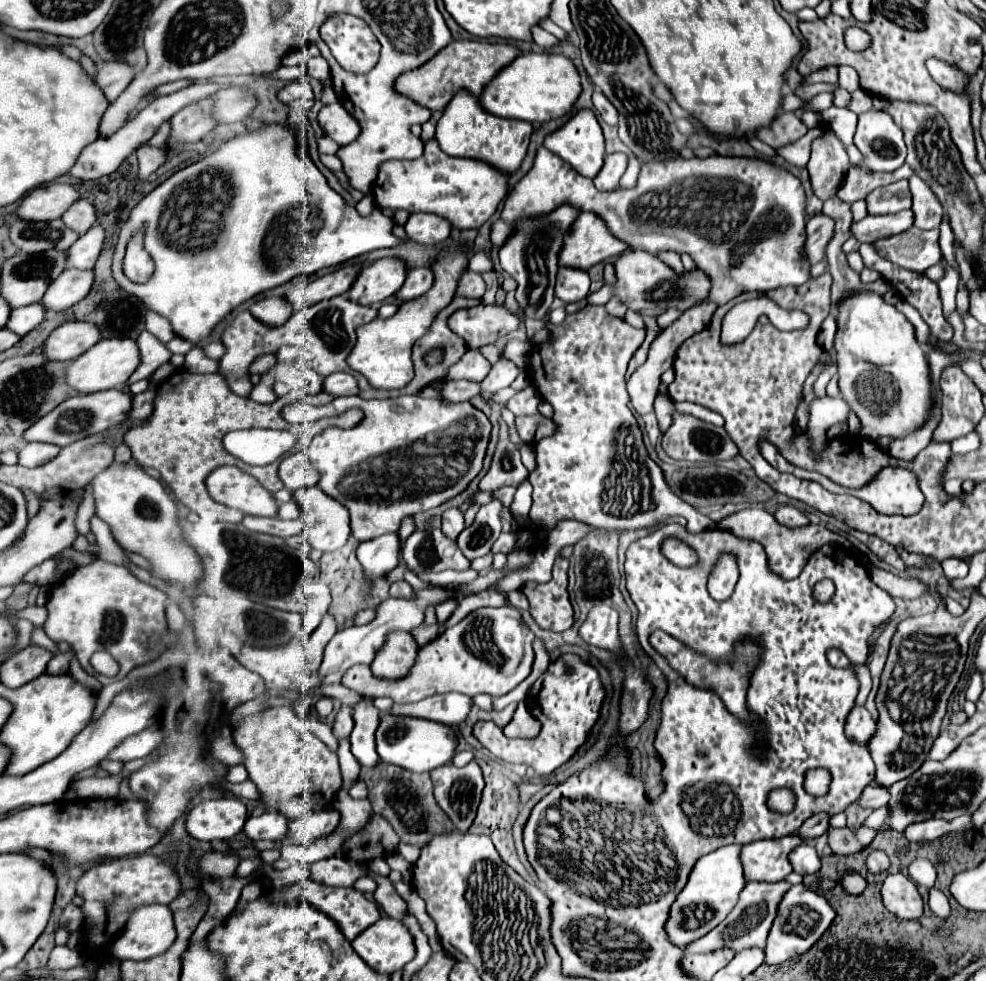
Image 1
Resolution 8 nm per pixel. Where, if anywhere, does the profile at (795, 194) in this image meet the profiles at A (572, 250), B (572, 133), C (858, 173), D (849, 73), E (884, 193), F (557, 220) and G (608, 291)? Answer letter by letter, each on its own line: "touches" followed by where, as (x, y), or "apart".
A: touches (607, 227)
B: touches (567, 162)
C: apart
D: apart
E: apart
F: touches (548, 213)
G: touches (708, 280)

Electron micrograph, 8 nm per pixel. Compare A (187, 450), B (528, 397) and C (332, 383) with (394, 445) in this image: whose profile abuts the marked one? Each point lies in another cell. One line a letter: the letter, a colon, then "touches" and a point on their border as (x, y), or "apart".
A: touches (350, 409)
B: apart
C: touches (346, 395)

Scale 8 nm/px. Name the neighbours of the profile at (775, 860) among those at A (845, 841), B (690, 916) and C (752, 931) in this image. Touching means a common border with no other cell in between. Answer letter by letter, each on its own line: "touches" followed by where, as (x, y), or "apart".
A: apart
B: touches (741, 863)
C: touches (765, 881)

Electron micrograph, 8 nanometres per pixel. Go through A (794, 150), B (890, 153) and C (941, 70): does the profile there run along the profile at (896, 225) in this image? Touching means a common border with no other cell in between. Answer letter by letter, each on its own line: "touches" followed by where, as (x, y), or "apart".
A: apart
B: apart
C: apart

